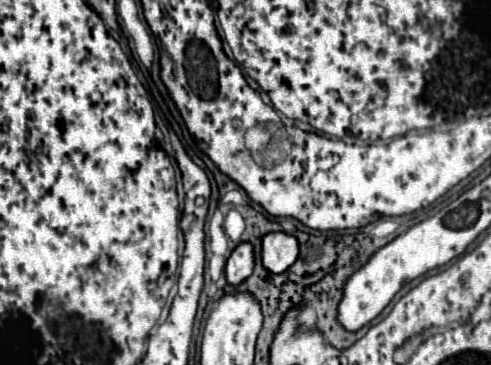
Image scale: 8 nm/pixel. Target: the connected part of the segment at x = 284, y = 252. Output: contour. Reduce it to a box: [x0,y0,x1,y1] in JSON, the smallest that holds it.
[262,233,298,273]

